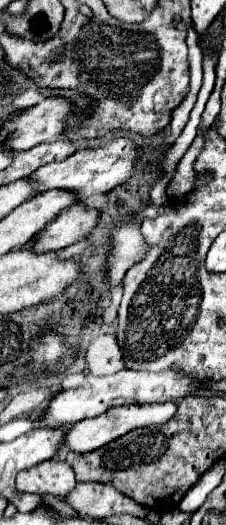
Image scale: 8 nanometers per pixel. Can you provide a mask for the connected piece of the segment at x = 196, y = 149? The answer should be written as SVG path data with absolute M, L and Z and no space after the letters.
M198 130L194 141L180 160L174 178L167 187L166 194L169 200L179 201L181 197L191 190L195 182L193 165L204 145L204 135Z

